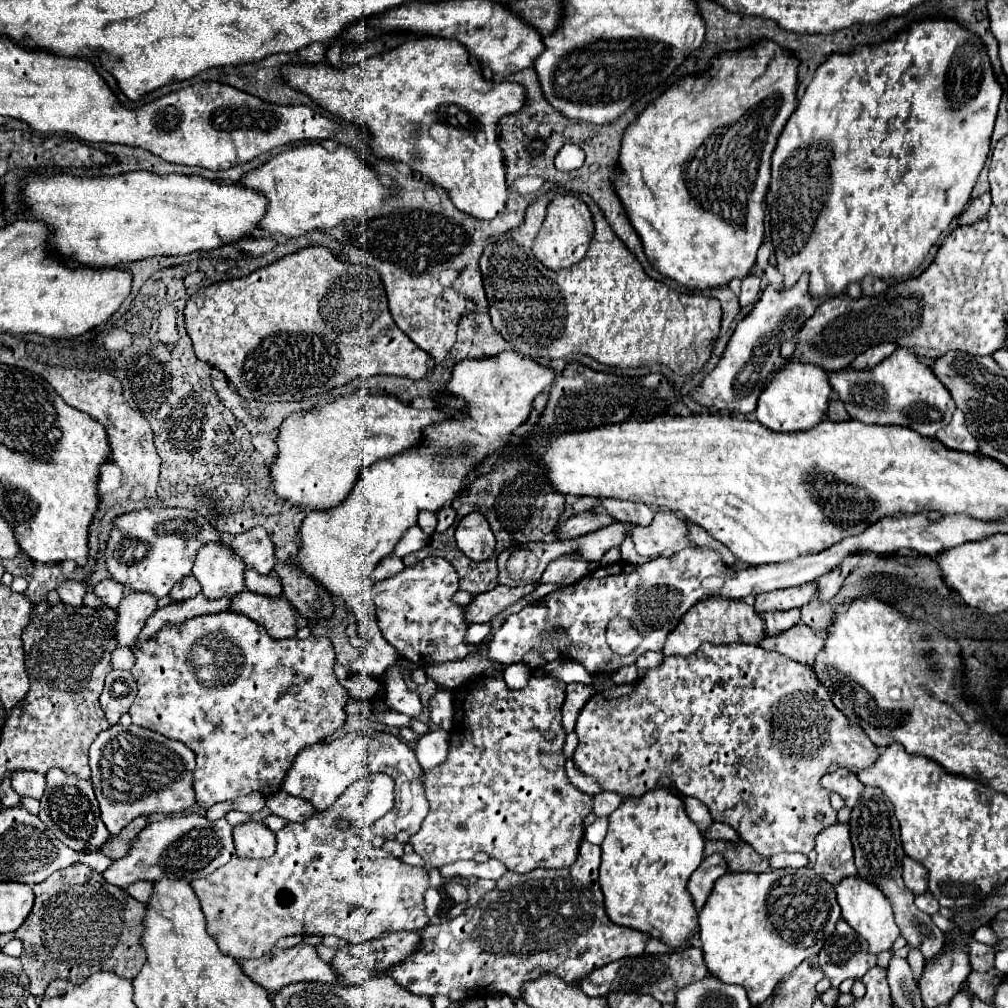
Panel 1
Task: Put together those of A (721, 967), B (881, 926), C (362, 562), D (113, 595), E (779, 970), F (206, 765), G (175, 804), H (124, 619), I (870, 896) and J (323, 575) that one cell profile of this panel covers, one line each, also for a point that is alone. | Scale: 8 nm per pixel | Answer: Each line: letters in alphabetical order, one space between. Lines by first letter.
A E
B I
C J
D
F
G
H

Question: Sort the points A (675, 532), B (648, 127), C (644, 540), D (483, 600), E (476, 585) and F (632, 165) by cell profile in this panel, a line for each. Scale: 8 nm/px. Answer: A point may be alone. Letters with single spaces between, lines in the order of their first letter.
A C
B F
D
E

